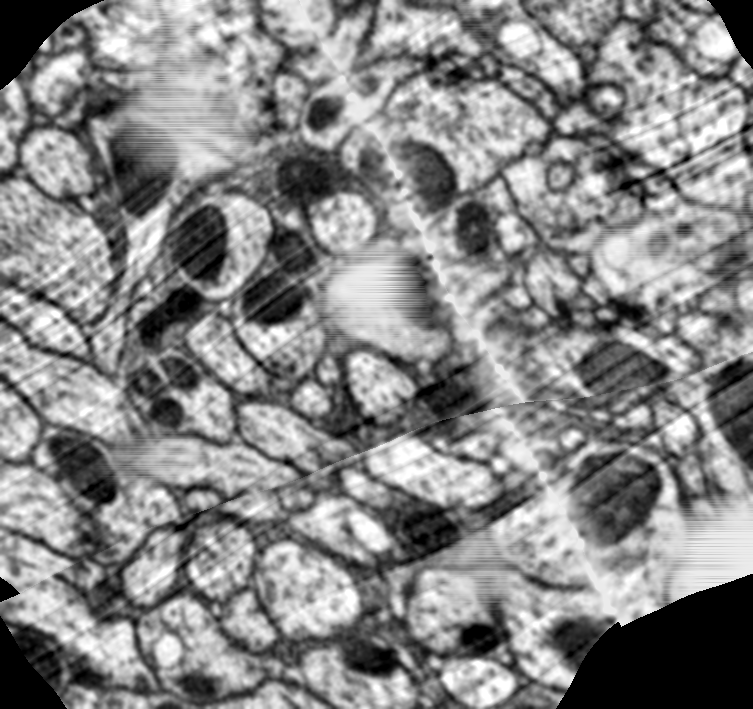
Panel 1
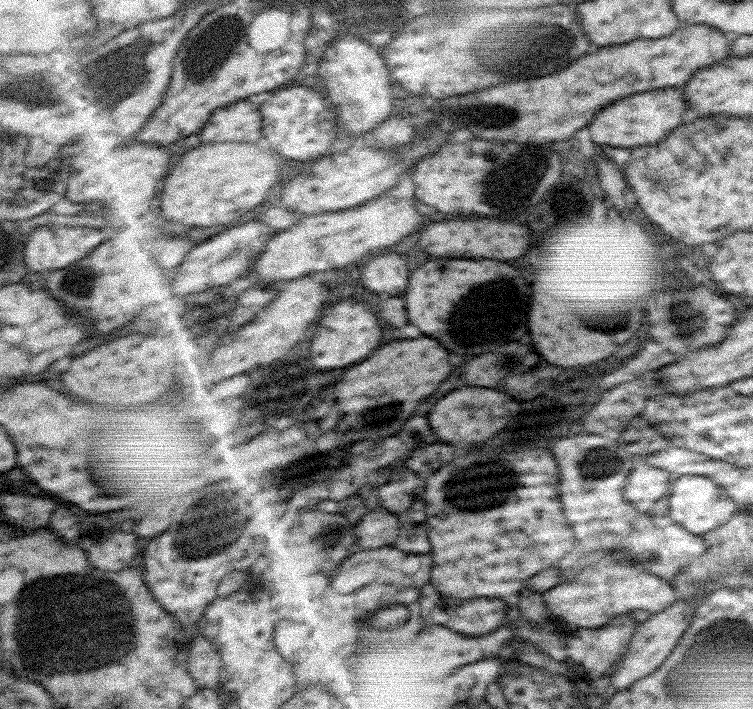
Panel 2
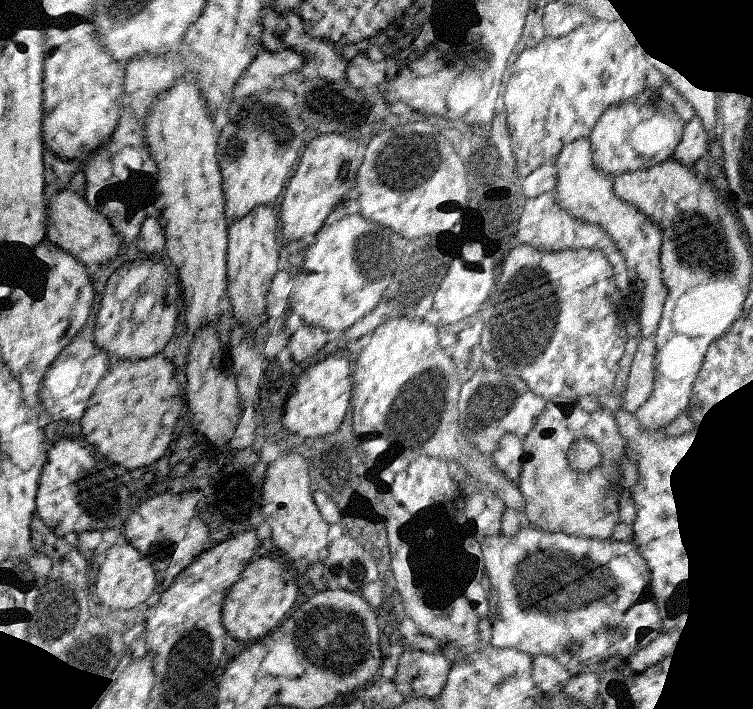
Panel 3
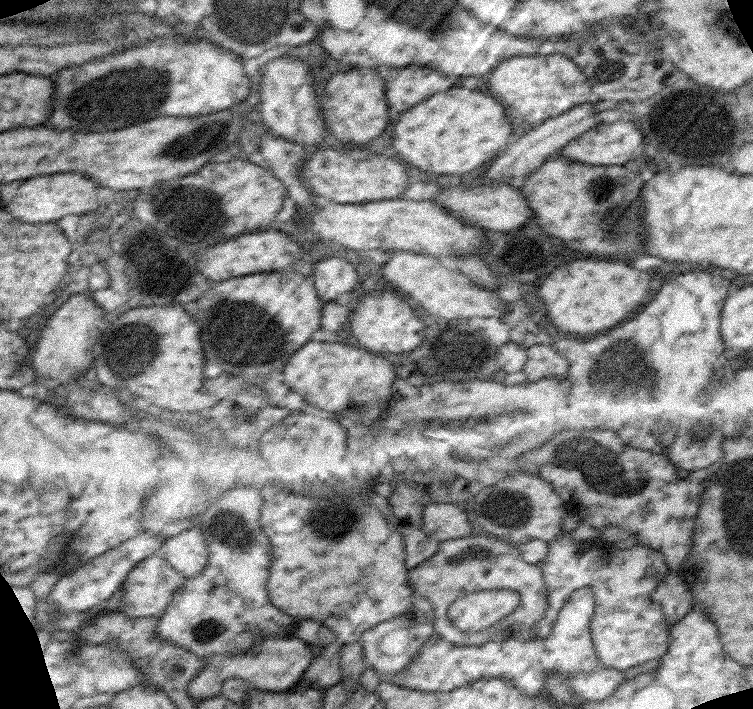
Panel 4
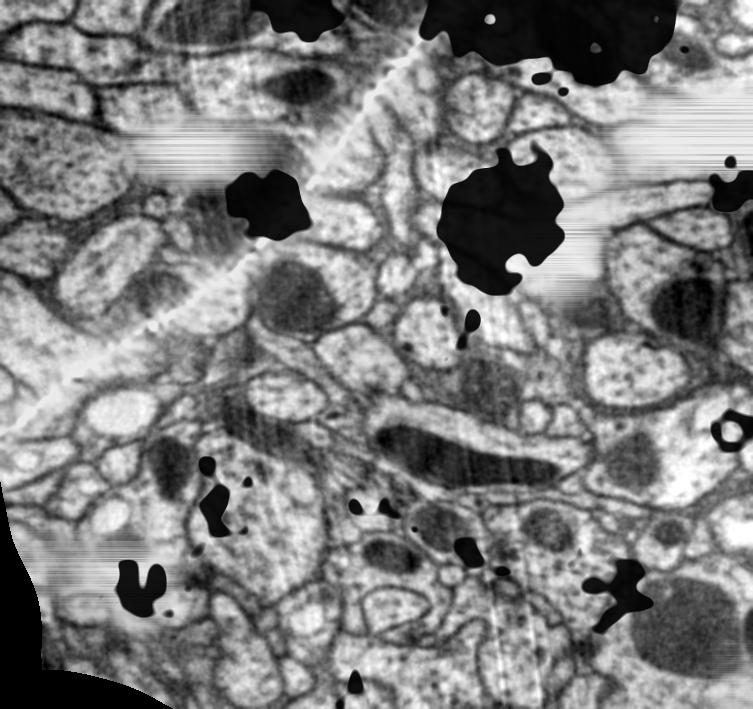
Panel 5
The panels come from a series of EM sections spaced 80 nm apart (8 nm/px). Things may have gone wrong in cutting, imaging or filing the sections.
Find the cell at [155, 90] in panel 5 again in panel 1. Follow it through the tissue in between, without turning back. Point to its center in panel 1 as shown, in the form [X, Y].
[47, 326]

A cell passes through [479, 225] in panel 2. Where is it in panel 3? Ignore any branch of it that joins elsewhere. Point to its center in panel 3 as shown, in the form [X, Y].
[332, 166]

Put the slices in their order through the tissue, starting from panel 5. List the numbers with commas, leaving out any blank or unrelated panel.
5, 4, 2, 1, 3

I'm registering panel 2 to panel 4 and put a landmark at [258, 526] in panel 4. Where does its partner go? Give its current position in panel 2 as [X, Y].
[563, 475]

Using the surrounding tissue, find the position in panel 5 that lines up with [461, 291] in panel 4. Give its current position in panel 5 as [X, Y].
[508, 320]

